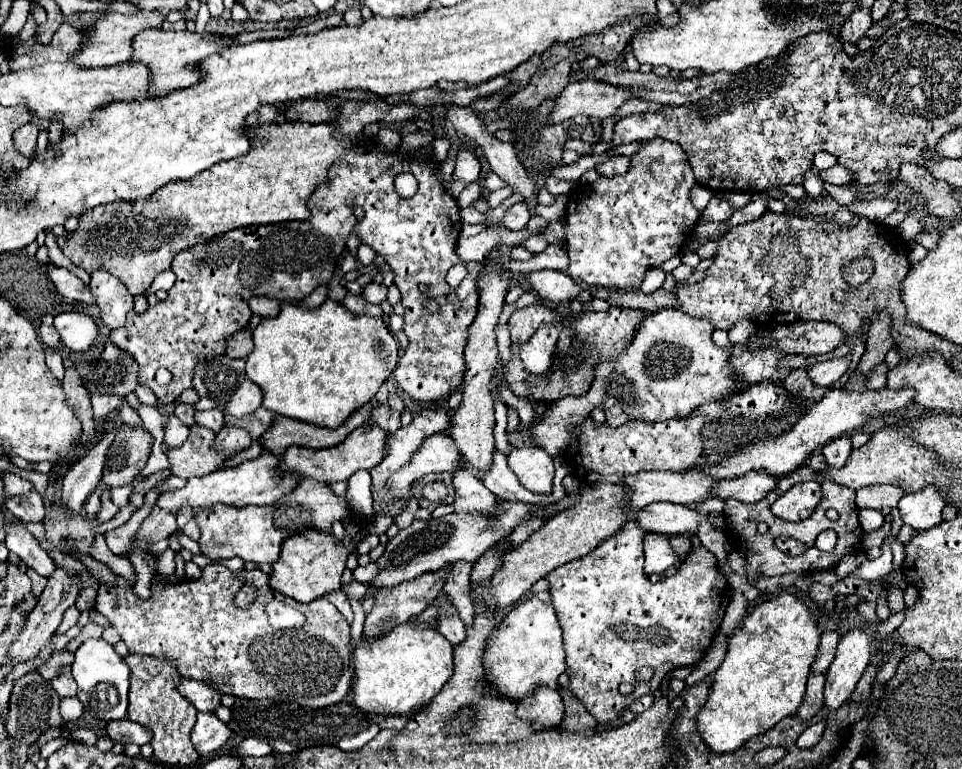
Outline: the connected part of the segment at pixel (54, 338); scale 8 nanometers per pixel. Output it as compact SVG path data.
M41 325L39 327L39 337L41 341L47 345L47 347L59 347L59 335L53 327L47 327L47 325Z

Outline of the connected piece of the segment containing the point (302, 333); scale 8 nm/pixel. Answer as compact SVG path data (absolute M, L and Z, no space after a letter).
M331 299L315 309L283 301L279 317L263 319L253 331L253 341L255 349L247 357L247 377L261 387L263 407L277 415L331 429L337 429L353 411L375 397L383 381L393 373L399 357L397 341L385 327L383 319L375 319L365 313L355 315Z

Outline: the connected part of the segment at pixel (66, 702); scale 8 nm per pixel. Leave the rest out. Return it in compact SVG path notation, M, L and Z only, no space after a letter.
M71 697L71 699L61 699L61 717L69 723L69 721L75 721L83 715L83 705L77 697Z

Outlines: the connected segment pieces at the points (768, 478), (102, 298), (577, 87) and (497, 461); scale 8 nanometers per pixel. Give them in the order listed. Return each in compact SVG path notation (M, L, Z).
M749 471L737 479L721 481L713 495L719 499L739 499L743 503L757 503L763 499L769 491L773 491L777 485L777 477L767 471Z
M97 269L91 275L91 293L97 299L97 307L101 311L101 319L109 329L123 327L127 313L133 309L131 293L115 279L111 273Z
M595 81L569 83L555 101L551 123L561 123L575 115L587 115L603 123L605 119L615 117L619 107L629 99L637 99L637 95L625 87Z
M495 453L491 469L483 473L483 483L497 499L503 499L503 501L521 501L529 505L551 505L565 497L565 489L561 481L567 473L571 472L571 468L561 457L555 457L553 461L555 468L553 491L547 495L527 491L515 477L515 473L507 467L507 457L501 453Z

